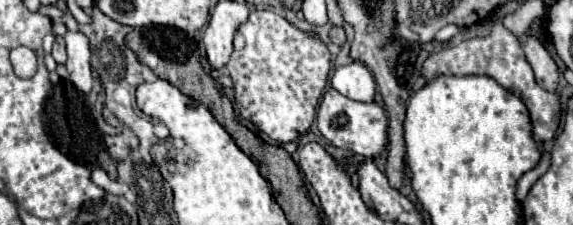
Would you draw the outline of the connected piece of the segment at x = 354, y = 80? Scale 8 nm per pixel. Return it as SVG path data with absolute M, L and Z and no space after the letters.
M363 63L339 67L331 79L331 85L353 101L373 101L375 95L375 79Z

